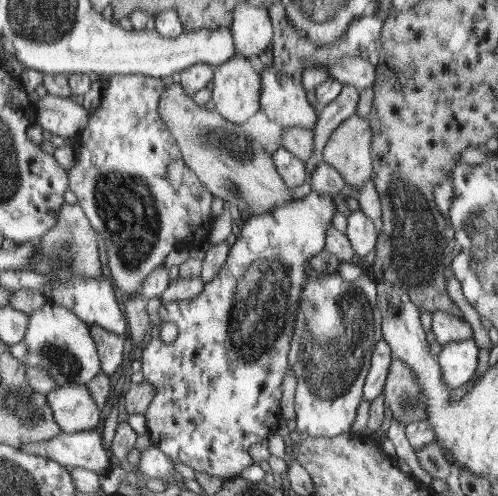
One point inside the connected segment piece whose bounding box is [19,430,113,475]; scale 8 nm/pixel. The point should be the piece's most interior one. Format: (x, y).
(76, 450)

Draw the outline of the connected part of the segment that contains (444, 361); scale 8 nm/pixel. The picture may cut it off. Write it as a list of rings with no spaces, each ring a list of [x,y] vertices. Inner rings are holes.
[[[473,339],[443,345],[438,358],[446,385],[455,389],[471,380],[478,368],[478,356],[482,354]]]

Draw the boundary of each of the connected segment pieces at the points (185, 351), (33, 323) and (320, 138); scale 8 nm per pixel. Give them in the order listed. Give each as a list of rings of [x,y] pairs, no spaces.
[[[311,190],[308,196],[302,199],[295,199],[291,203],[285,203],[273,209],[272,212],[260,216],[250,217],[241,222],[242,234],[238,236],[236,242],[230,247],[226,263],[220,269],[220,272],[210,281],[205,283],[203,291],[191,299],[175,300],[169,303],[163,303],[159,308],[158,314],[162,322],[172,322],[178,327],[178,335],[172,343],[164,343],[161,340],[151,340],[143,345],[136,353],[141,360],[141,371],[144,380],[154,384],[156,387],[156,396],[148,405],[144,417],[146,417],[148,436],[151,445],[164,452],[172,461],[184,463],[192,467],[196,473],[204,473],[223,480],[230,480],[232,476],[238,477],[238,474],[252,466],[254,460],[248,454],[248,448],[252,444],[258,443],[262,438],[272,435],[278,428],[278,414],[280,414],[280,398],[282,396],[282,380],[287,376],[288,370],[288,351],[290,349],[290,334],[294,326],[294,316],[296,316],[296,307],[300,299],[302,285],[306,277],[313,273],[309,266],[309,260],[325,248],[327,244],[328,230],[333,226],[334,214],[336,214],[336,202],[332,195],[324,195],[318,191]]]
[[[46,302],[44,306],[28,314],[28,325],[24,333],[24,344],[28,344],[26,350],[27,368],[42,368],[48,373],[50,378],[58,387],[66,385],[86,385],[98,372],[102,371],[103,360],[99,356],[98,347],[95,345],[95,339],[92,338],[91,331],[88,330],[88,324],[71,310],[66,309],[56,302]]]
[[[344,85],[341,94],[333,102],[320,107],[318,121],[316,121],[316,127],[313,130],[314,151],[312,151],[312,155],[308,157],[308,162],[306,162],[308,175],[323,161],[322,150],[324,150],[332,131],[356,113],[359,93],[360,90],[354,86]]]

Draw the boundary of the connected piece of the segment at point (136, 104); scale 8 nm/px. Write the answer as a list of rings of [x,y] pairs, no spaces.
[[[143,74],[108,76],[100,105],[92,112],[86,128],[75,141],[76,165],[68,175],[77,203],[91,219],[95,232],[104,240],[108,275],[118,288],[120,301],[140,293],[141,284],[153,270],[164,264],[164,258],[176,248],[176,244],[186,242],[190,232],[200,226],[206,236],[208,226],[214,220],[210,212],[212,194],[182,160],[176,139],[158,113],[158,103],[167,89],[163,79]]]

